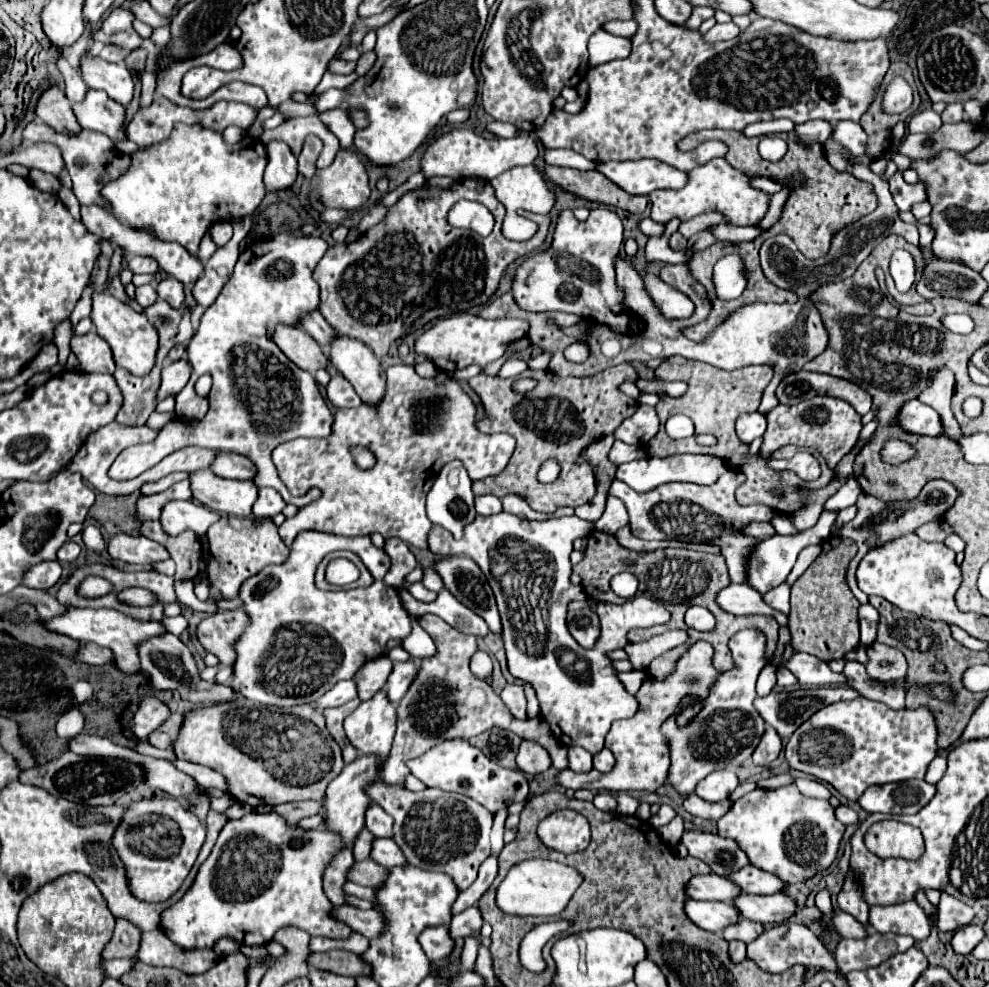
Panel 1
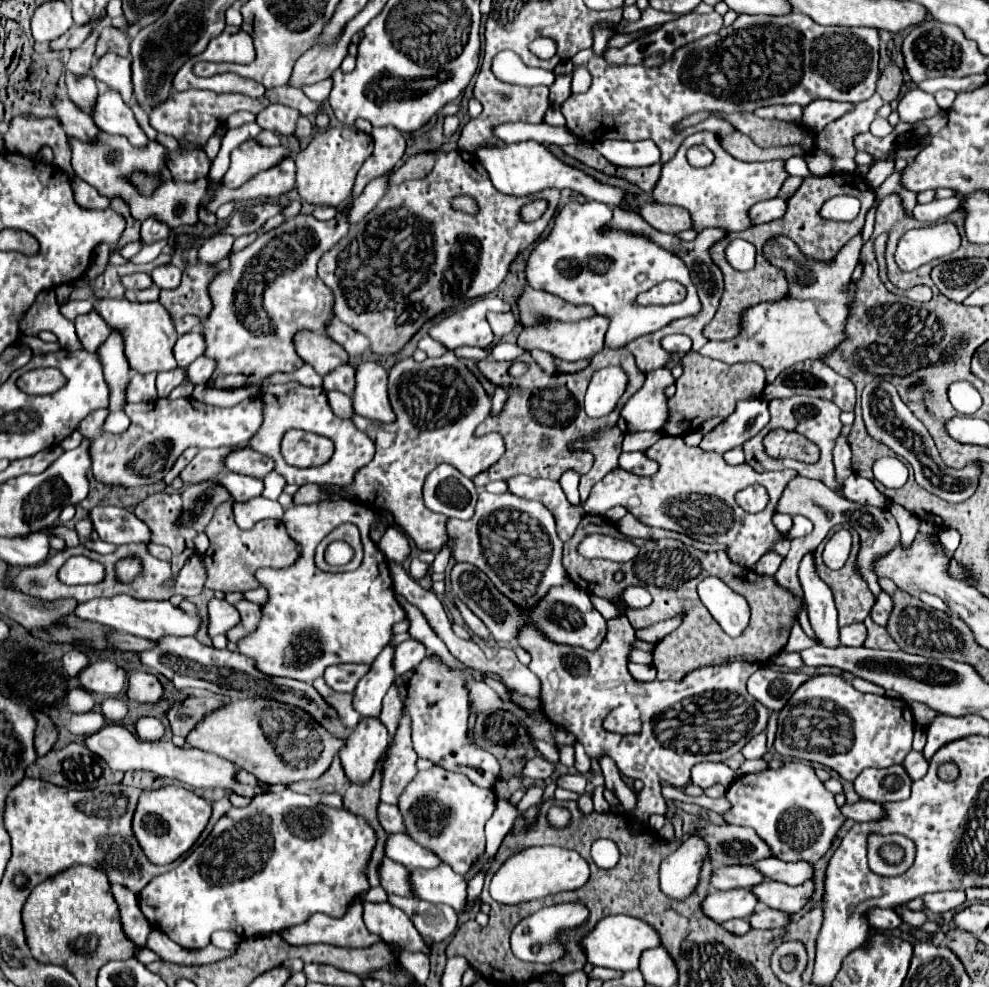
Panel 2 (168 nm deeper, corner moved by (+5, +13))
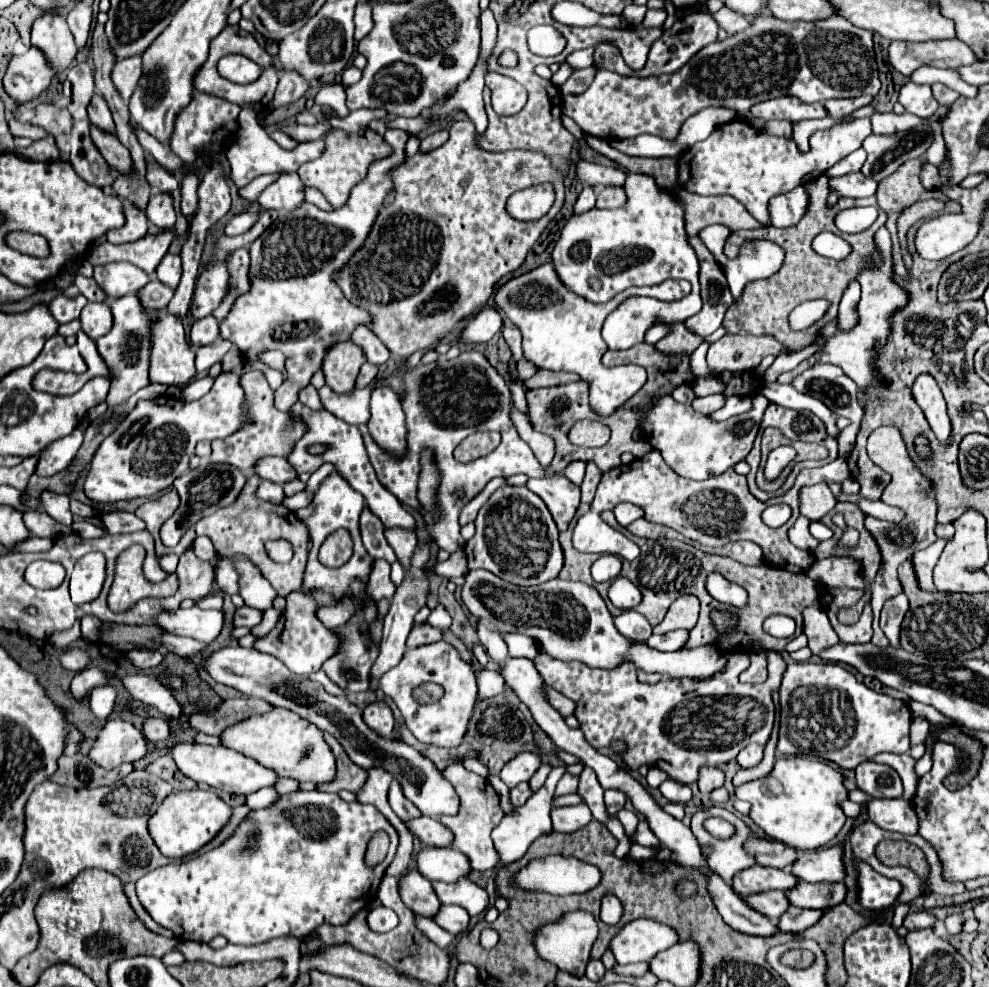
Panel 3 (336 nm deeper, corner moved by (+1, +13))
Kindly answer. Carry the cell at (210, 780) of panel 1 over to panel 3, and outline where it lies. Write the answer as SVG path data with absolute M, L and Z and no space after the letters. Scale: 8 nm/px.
M279 778L279 784L275 786L275 790L279 794L291 794L299 790L299 782L297 780L289 780L289 778Z

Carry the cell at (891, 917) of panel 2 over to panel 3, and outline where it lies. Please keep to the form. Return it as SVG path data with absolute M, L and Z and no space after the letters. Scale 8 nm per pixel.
M923 910L923 912L911 912L911 914L907 914L903 926L907 930L921 930L921 928L935 928L937 922L939 920L933 914L929 914L929 912Z

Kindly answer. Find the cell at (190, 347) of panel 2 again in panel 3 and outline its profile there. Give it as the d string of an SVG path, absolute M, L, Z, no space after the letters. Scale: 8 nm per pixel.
M205 316L201 320L195 320L193 328L191 328L191 346L205 346L205 344L213 344L219 338L219 322L215 320L215 316Z

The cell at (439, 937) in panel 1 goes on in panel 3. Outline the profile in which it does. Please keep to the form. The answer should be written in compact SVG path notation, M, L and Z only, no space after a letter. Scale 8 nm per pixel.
M441 906L435 922L449 930L451 934L461 934L469 928L469 914L459 906Z

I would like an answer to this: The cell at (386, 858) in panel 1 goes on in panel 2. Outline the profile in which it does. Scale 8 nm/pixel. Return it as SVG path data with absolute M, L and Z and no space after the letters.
M389 834L385 840L385 856L407 868L435 868L441 860L415 844L407 834Z

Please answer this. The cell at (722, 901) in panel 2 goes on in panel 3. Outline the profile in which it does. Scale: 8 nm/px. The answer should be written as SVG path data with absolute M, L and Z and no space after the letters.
M771 890L771 892L761 892L755 896L749 896L747 902L751 902L751 908L759 908L759 912L763 912L769 920L779 920L785 910L791 906L785 892L779 890Z

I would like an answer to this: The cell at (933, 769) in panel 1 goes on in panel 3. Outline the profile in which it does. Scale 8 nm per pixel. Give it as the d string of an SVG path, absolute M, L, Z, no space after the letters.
M877 754L877 756L871 758L871 762L881 762L881 764L891 766L893 770L897 770L897 774L903 780L903 798L913 800L917 778L915 778L915 772L913 772L915 760L909 754L903 754L903 756L899 756L899 754Z

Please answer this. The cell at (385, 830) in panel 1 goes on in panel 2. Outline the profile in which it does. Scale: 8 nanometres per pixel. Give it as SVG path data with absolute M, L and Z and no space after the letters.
M379 802L377 806L377 816L381 826L385 828L385 832L405 832L403 828L403 818L399 816L399 808L393 804L385 804Z

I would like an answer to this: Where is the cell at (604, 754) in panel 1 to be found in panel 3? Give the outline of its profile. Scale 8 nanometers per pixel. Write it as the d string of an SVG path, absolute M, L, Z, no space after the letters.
M605 790L605 806L607 806L607 814L611 818L615 818L615 814L625 806L627 798L623 796L623 792L615 792L615 790Z

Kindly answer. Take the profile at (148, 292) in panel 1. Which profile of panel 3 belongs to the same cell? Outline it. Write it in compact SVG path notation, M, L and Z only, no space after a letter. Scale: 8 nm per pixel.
M131 264L97 266L93 278L99 284L99 288L107 294L109 300L135 294L149 282L149 276L141 268L135 268Z

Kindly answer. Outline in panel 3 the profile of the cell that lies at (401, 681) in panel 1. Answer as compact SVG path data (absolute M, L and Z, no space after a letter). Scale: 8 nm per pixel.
M421 622L421 624L415 624L411 628L411 634L407 638L407 646L431 644L431 642L441 640L441 638L443 638L443 628L437 628L437 626L431 626L427 622Z

